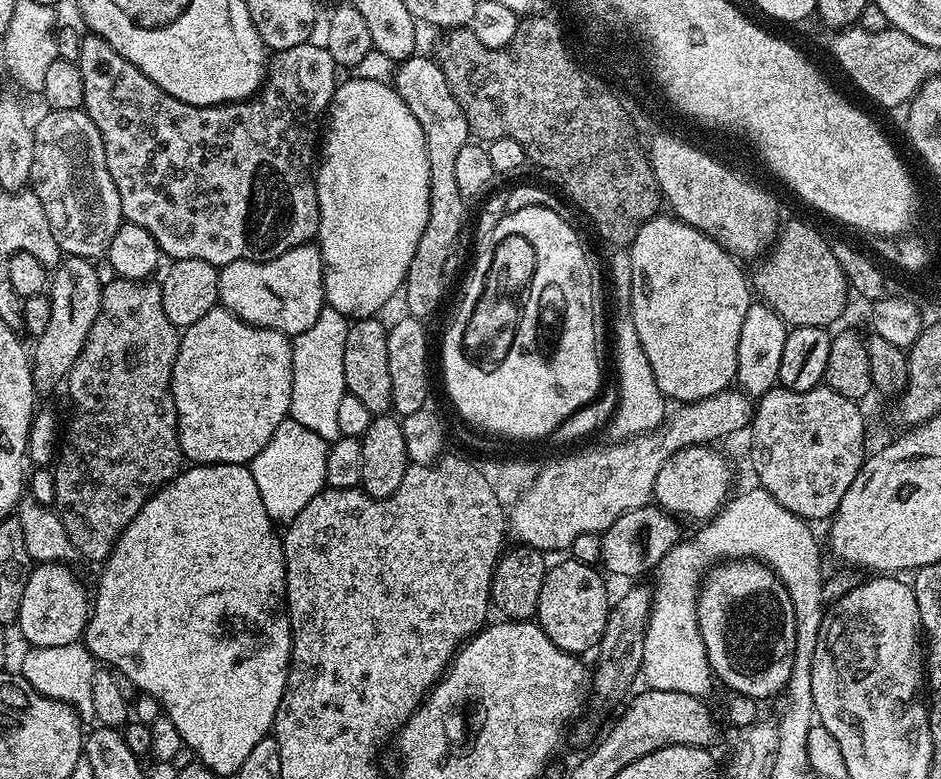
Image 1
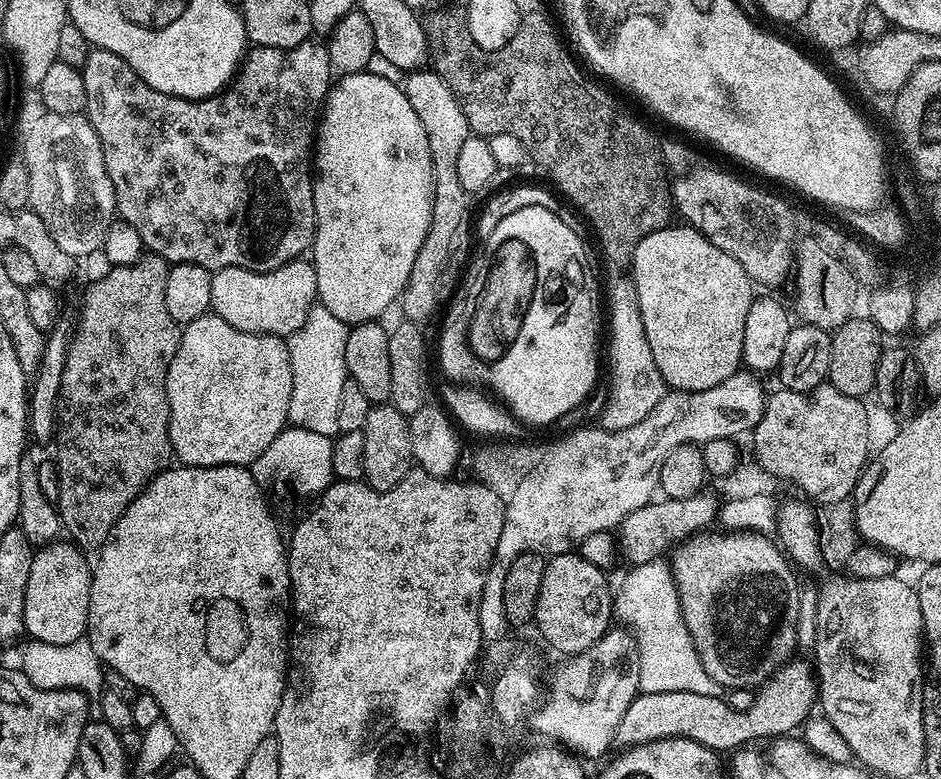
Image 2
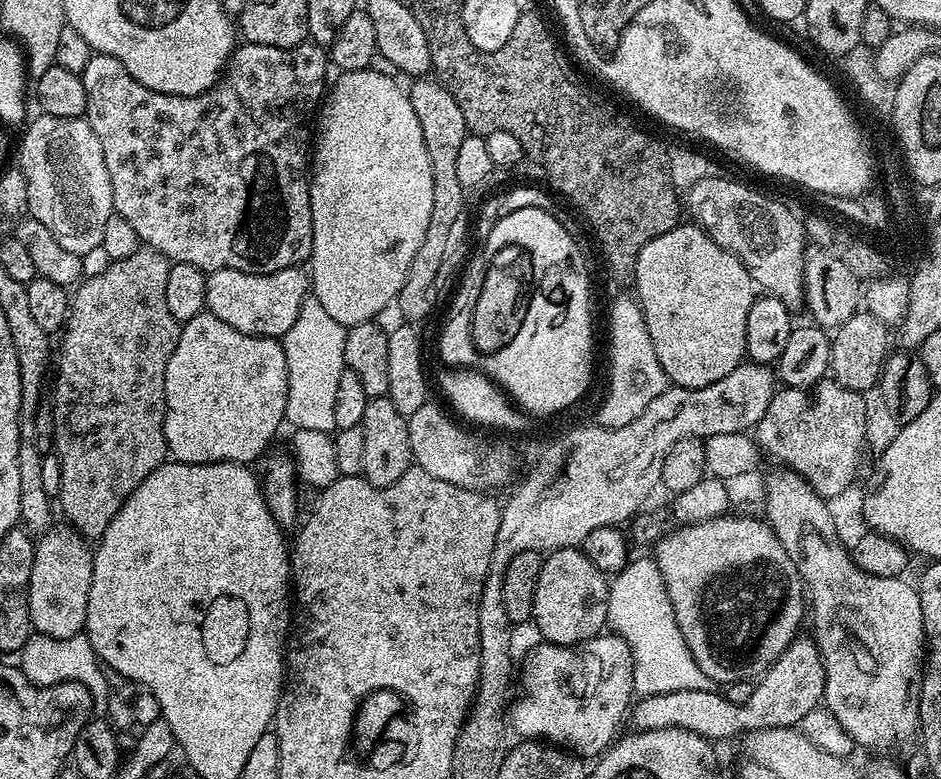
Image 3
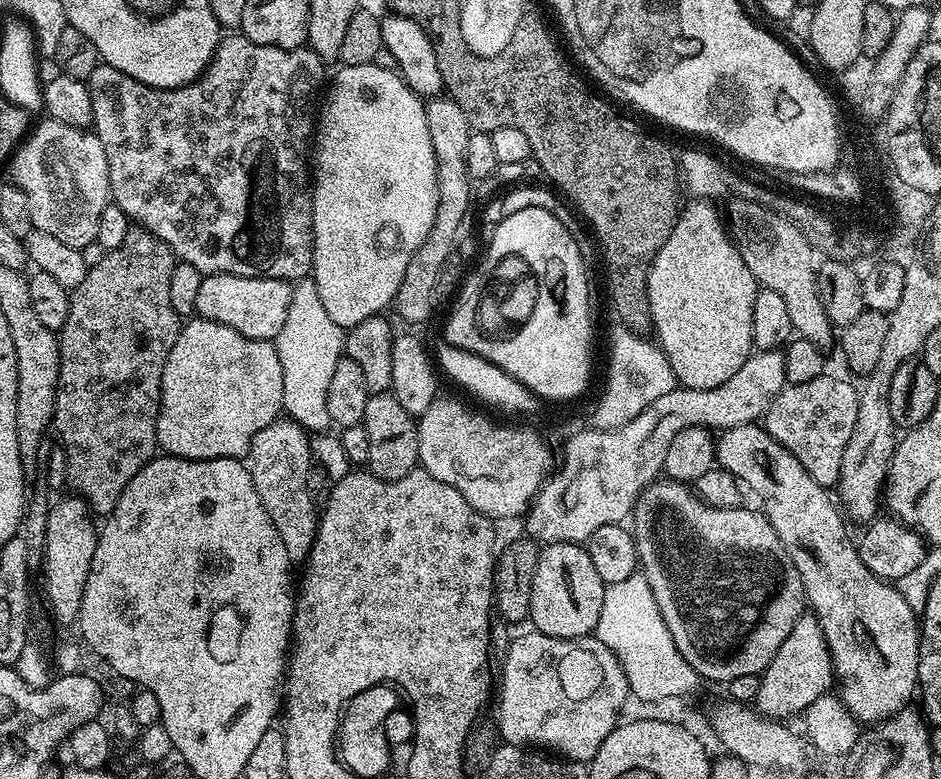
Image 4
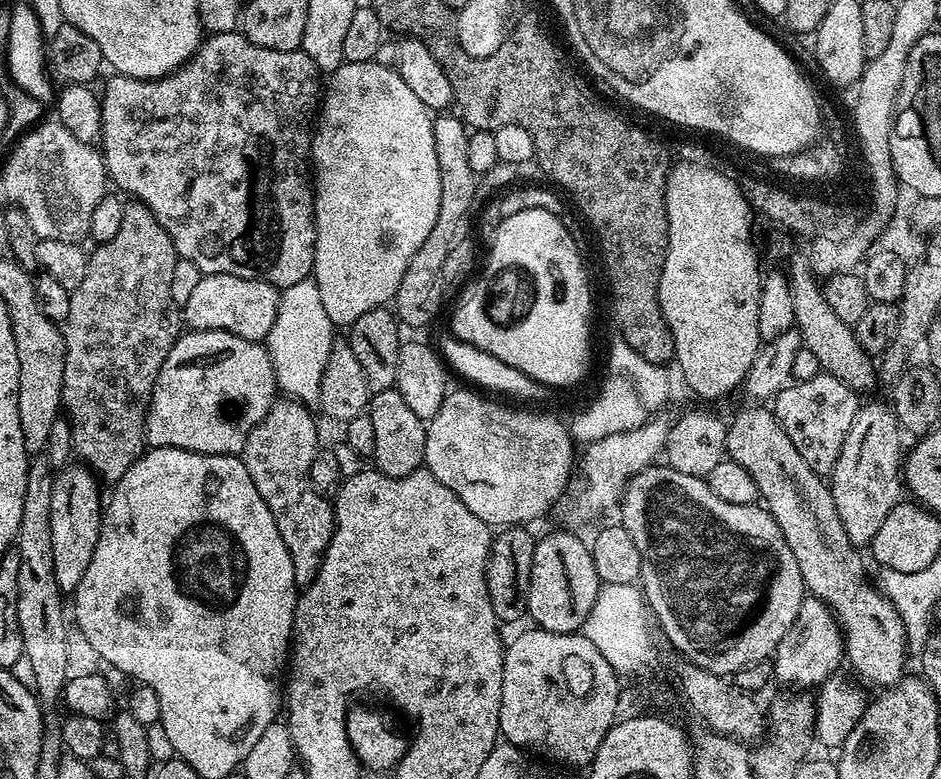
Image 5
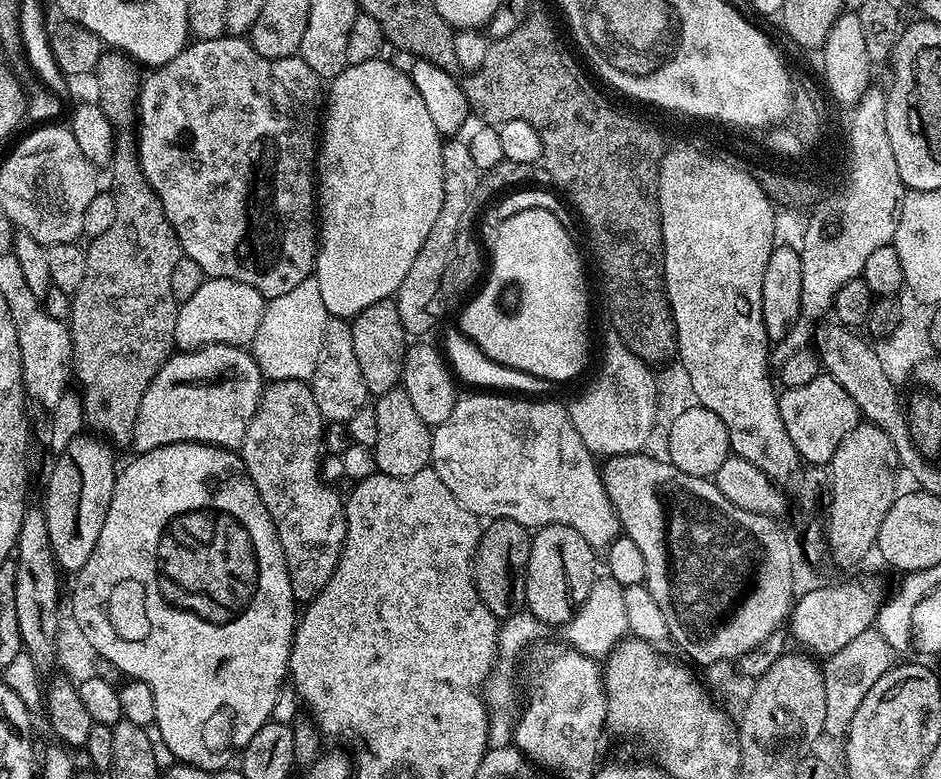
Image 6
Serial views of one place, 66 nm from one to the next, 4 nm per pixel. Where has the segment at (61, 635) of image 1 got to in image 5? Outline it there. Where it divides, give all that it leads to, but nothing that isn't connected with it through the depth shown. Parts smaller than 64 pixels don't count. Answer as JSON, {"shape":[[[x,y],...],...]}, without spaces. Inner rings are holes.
{"shape":[[[80,462],[69,463],[68,467],[59,469],[53,478],[53,494],[50,505],[50,535],[53,543],[54,578],[61,593],[75,593],[78,582],[82,582],[82,574],[86,574],[86,566],[90,566],[90,558],[94,558],[94,546],[98,546],[100,533],[100,517],[102,515],[102,496],[100,500],[101,481],[91,468]]]}

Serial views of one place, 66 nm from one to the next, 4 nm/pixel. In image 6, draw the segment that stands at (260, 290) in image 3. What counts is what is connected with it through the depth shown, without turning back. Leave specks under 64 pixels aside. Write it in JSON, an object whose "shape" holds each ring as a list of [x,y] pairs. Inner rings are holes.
{"shape":[[[208,278],[189,300],[177,307],[174,322],[176,348],[191,350],[208,344],[251,345],[258,326],[262,322],[266,301],[264,295],[246,282],[234,282],[226,278]]]}

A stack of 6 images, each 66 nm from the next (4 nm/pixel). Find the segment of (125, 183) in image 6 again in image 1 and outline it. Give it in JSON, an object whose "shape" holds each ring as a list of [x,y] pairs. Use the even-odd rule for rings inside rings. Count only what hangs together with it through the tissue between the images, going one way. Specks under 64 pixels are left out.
{"shape":[[[112,278],[112,281],[105,283],[101,290],[101,306],[98,310],[94,324],[90,328],[89,336],[82,346],[81,353],[78,354],[73,368],[69,370],[66,379],[68,386],[68,396],[72,399],[72,417],[68,420],[68,433],[63,433],[62,443],[58,448],[58,463],[54,468],[56,478],[56,502],[54,511],[60,516],[62,526],[66,526],[66,534],[70,542],[76,548],[81,557],[85,556],[88,560],[103,562],[108,559],[108,555],[114,550],[122,530],[130,526],[134,514],[142,510],[142,506],[156,493],[158,488],[179,476],[182,471],[182,453],[180,450],[180,439],[176,429],[176,407],[172,397],[172,371],[174,370],[174,358],[178,354],[181,333],[166,318],[166,310],[162,310],[162,290],[159,283],[151,279],[146,280],[121,280]]]}

